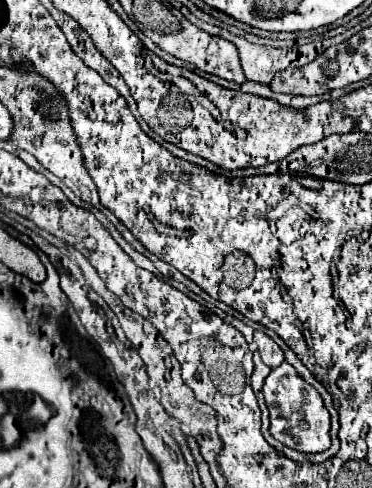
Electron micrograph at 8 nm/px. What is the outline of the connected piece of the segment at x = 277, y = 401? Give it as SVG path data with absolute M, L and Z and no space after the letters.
M284 361L270 371L262 393L270 409L270 433L280 443L304 453L318 453L330 447L330 413L320 393L310 383L306 383L290 363Z

